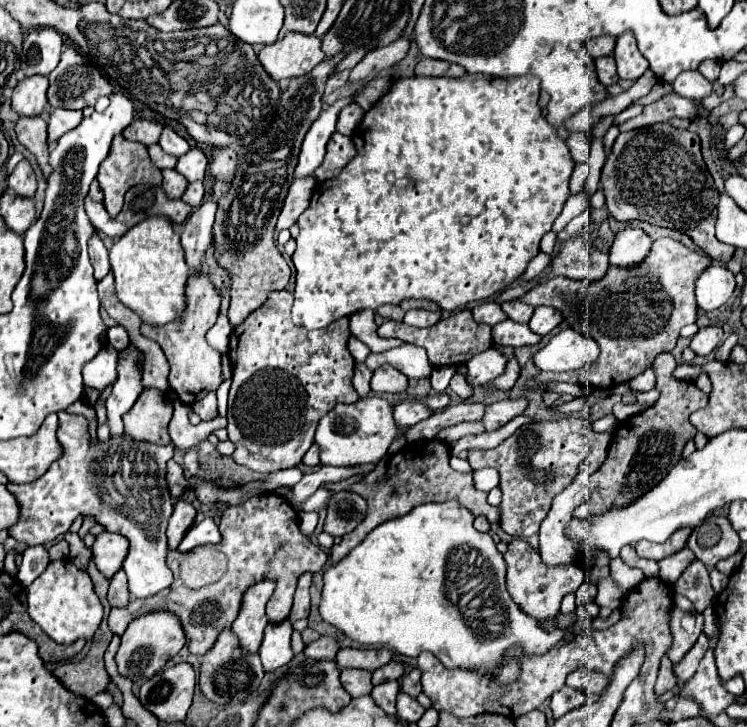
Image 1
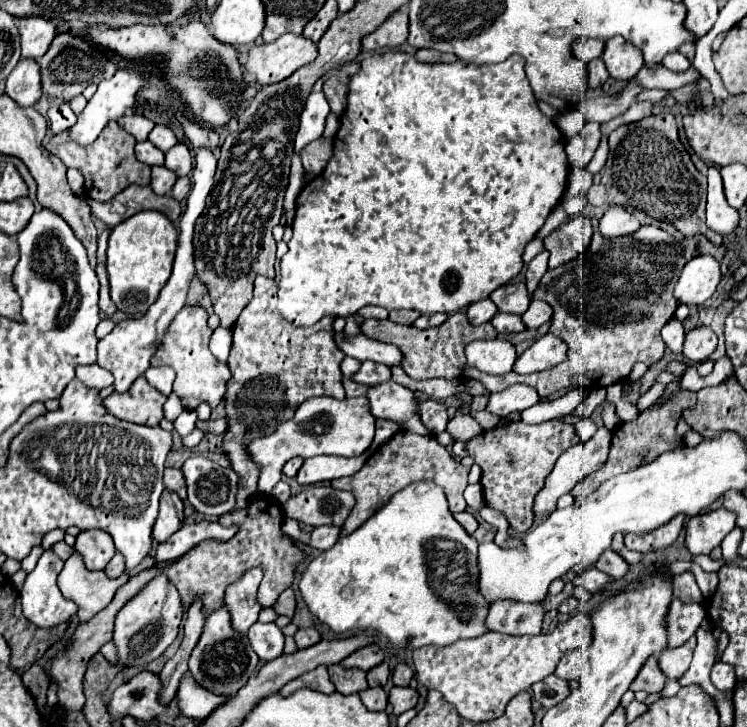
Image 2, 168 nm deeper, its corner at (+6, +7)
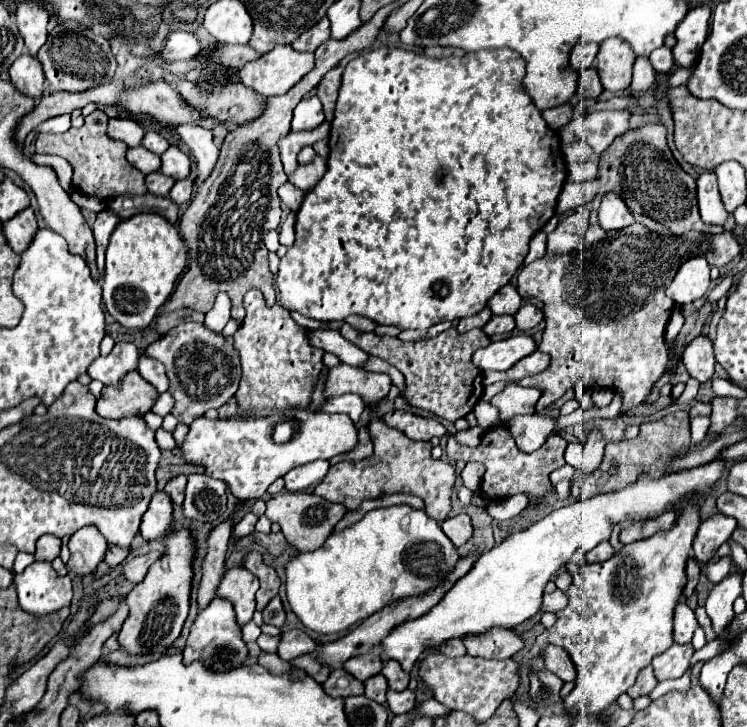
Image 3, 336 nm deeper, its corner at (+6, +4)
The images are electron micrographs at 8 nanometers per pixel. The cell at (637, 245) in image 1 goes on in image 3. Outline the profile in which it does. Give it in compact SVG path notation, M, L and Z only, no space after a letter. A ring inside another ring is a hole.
M605 193L599 207L599 225L605 231L611 231L611 229L629 227L631 223L635 223L635 219L627 209L625 201L617 193Z

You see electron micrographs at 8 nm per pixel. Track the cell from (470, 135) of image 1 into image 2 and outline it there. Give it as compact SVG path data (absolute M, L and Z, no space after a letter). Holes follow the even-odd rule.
M389 50L379 52L361 62L361 70L349 82L347 110L341 116L341 128L335 136L335 154L327 168L305 184L295 202L293 238L289 252L281 258L279 282L279 314L295 326L311 326L323 316L357 314L367 304L393 308L413 308L421 314L457 312L477 300L489 298L493 290L507 284L523 268L523 248L535 238L549 212L563 198L569 178L569 164L565 154L565 138L559 128L537 108L533 90L525 76L525 60L513 56L501 64L469 66L461 60L453 64L423 64L413 56Z

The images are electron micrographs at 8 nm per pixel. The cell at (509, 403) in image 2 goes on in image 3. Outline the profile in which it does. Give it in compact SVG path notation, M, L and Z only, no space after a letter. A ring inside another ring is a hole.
M517 383L505 385L501 393L497 393L491 403L499 409L501 421L507 423L515 415L527 415L535 411L535 405L541 397L541 389L537 387L521 387Z

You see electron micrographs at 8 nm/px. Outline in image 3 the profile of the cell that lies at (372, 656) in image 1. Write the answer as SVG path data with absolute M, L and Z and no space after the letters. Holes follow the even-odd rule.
M365 653L365 655L355 655L349 661L345 661L345 671L351 673L359 681L367 681L369 677L377 675L383 667L383 661L379 653Z

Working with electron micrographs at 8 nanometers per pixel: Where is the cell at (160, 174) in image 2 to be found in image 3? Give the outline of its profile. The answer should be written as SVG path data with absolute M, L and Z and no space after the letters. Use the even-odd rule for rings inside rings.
M155 171L155 173L145 175L145 183L147 183L149 193L153 193L153 195L163 195L163 197L165 197L165 195L169 195L171 187L175 185L175 179L173 179L173 177L167 177L167 175L159 173L159 171Z

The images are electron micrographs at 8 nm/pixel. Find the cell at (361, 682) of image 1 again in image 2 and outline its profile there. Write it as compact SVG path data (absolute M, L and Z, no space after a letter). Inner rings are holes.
M339 664L329 666L329 676L331 682L335 684L337 692L341 694L353 694L353 692L361 692L367 688L367 680L365 680L365 672L359 668L343 668Z

